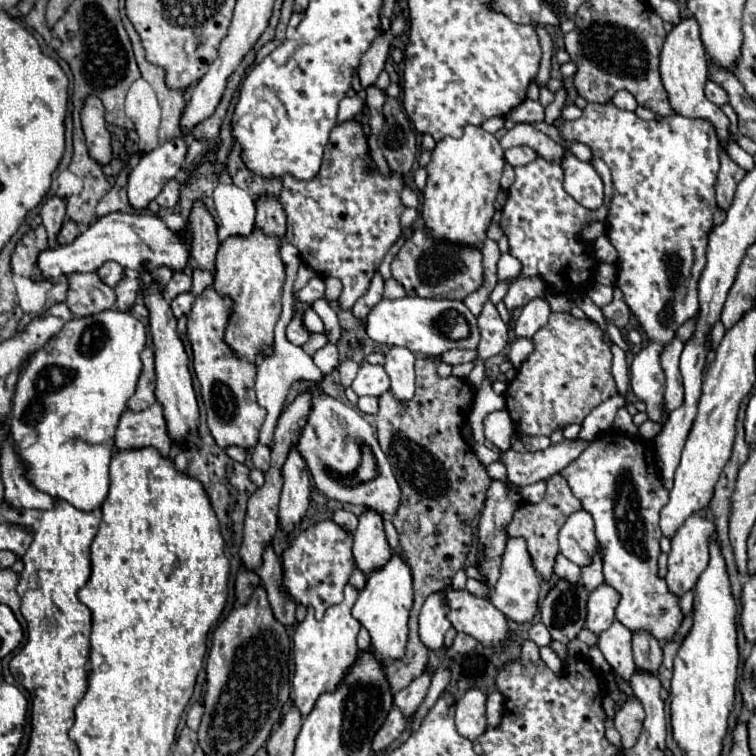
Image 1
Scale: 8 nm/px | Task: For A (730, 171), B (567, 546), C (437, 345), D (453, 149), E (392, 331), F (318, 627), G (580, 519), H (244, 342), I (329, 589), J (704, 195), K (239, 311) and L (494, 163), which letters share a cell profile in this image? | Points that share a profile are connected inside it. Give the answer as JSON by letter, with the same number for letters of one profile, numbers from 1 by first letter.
{"A":1,"B":2,"C":3,"D":4,"E":3,"F":5,"G":2,"H":6,"I":7,"J":8,"K":6,"L":4}

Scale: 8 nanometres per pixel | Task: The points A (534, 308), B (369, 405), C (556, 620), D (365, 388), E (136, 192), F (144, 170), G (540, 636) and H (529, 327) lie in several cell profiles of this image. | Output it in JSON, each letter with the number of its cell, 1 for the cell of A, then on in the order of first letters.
{"A":1,"B":2,"C":3,"D":4,"E":5,"F":5,"G":6,"H":1}

